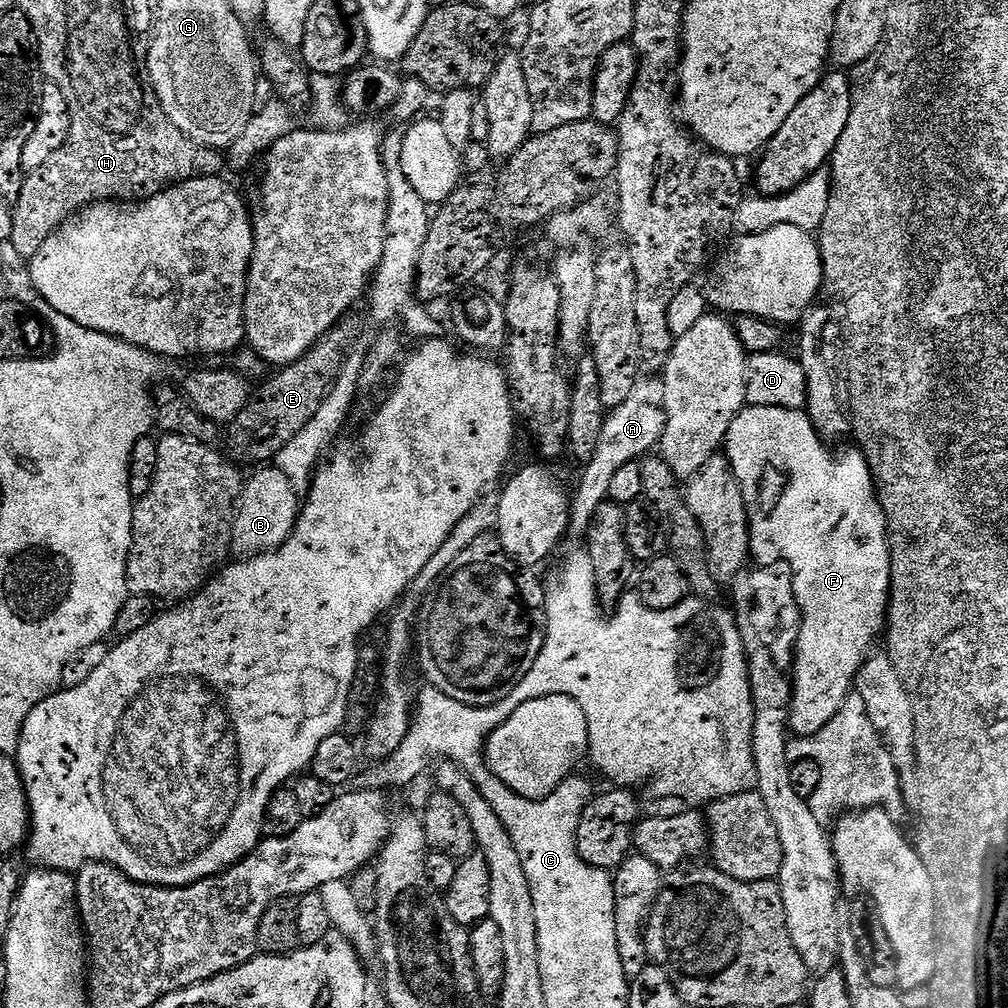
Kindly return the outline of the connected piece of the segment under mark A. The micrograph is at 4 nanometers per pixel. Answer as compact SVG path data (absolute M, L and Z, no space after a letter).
M660 378L644 379L637 379L636 385L630 390L630 396L607 413L598 448L593 457L583 465L584 473L580 476L580 485L577 486L576 493L572 492L570 496L572 532L587 533L594 510L598 510L598 506L608 500L610 481L619 468L648 456L659 445L665 426L664 381Z

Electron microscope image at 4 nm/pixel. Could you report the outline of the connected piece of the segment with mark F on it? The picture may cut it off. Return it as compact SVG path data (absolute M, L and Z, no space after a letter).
M745 406L734 418L726 441L728 462L748 507L748 547L755 563L784 561L793 570L796 600L803 616L795 655L809 656L809 660L800 660L791 667L789 725L800 738L821 732L853 691L856 676L873 651L876 635L885 631L888 595L892 589L888 519L876 497L870 466L859 447L851 446L837 460L827 447L829 445L816 432L807 414L784 408Z

